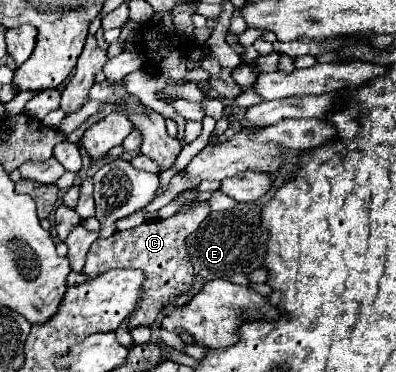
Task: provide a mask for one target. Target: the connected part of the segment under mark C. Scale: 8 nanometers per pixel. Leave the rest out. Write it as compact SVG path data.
M208 203L198 205L196 209L184 213L184 215L172 215L168 219L154 219L146 221L134 229L128 231L116 231L108 239L96 239L86 255L86 263L82 269L82 275L86 281L96 279L98 275L110 271L110 269L138 269L144 273L140 303L136 305L136 311L130 313L130 329L138 325L150 327L160 309L176 299L184 289L188 289L194 281L194 271L188 259L188 253L184 249L186 237L198 229L198 225L204 221L204 217L210 213Z

